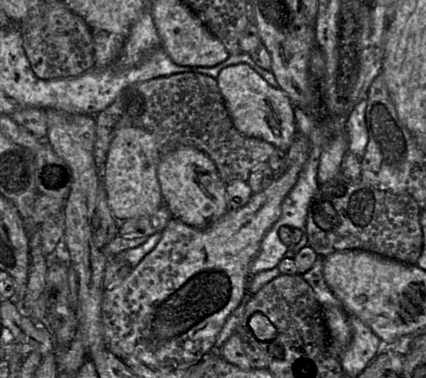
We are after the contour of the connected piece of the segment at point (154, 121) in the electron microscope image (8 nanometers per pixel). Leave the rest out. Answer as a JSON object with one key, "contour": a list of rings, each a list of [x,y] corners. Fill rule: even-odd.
{"contour":[[[178,73],[135,83],[123,89],[114,102],[98,113],[95,119],[96,137],[93,156],[98,170],[101,172],[101,177],[111,142],[117,131],[125,127],[138,127],[149,132],[153,136],[161,156],[185,146],[191,146],[204,152],[215,163],[225,184],[233,181],[247,181],[251,171],[258,164],[267,161],[276,150],[271,143],[240,134],[229,116],[216,79],[199,73]]]}

